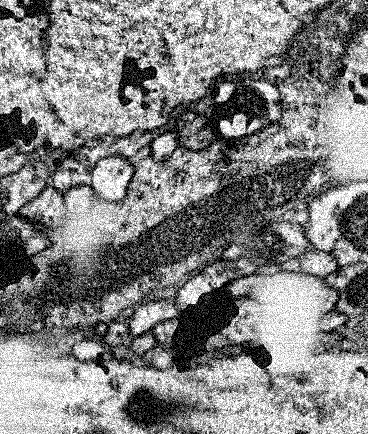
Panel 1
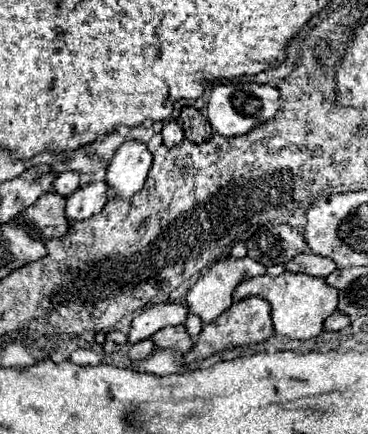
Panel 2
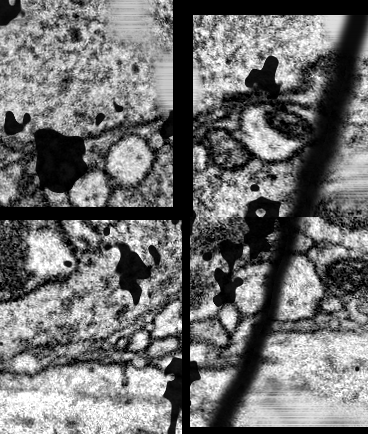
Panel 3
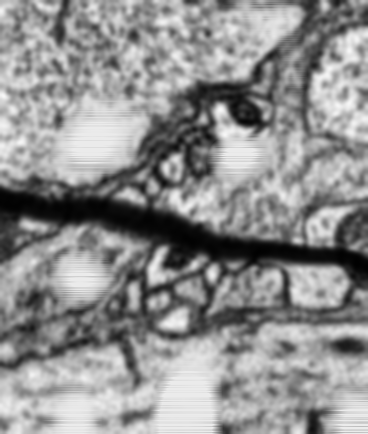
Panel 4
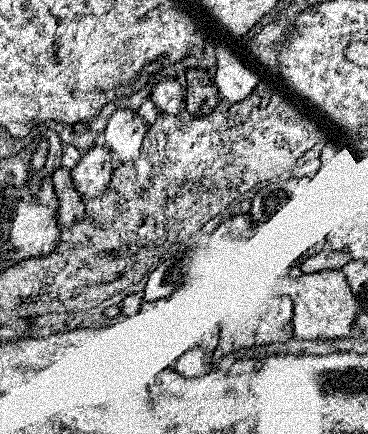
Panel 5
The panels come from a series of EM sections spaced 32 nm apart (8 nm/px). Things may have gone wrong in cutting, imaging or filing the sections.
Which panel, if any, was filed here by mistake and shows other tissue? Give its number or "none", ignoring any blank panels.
none

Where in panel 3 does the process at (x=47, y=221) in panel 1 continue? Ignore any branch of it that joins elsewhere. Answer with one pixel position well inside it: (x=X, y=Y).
(x=82, y=237)

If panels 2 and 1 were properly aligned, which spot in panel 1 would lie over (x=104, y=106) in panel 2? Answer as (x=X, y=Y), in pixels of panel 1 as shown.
(x=95, y=112)

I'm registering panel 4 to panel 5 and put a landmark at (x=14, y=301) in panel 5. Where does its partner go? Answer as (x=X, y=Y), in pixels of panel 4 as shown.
(x=19, y=296)

